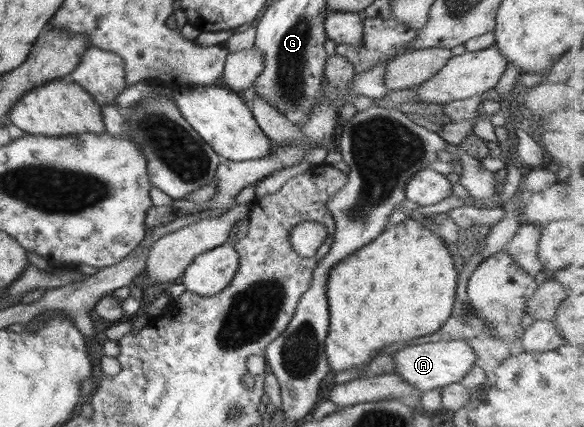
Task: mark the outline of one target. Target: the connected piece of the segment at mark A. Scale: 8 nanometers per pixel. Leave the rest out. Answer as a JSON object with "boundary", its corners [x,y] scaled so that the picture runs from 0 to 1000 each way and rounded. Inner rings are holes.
{"boundary":[[[795,794],[699,808],[680,824],[675,822],[671,834],[676,850],[675,871],[690,892],[704,897],[723,918],[784,897],[818,845],[812,820]]]}

